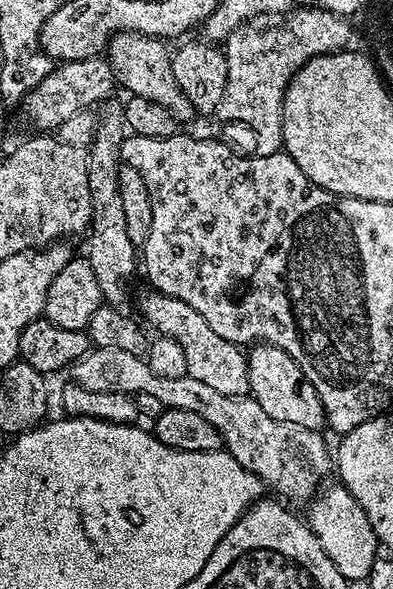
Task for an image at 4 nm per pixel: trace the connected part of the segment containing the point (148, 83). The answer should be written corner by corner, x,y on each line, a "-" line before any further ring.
115,32
108,40
106,59
112,71
113,81
125,88
125,93
138,98
150,98
150,102
158,102
158,106
170,110
177,122
197,119
196,107
178,90
178,82
174,82
170,48
165,41
137,32

